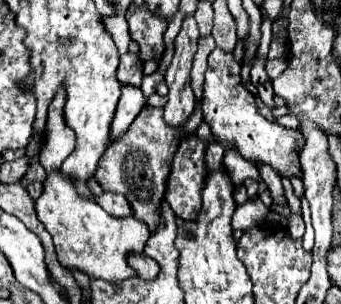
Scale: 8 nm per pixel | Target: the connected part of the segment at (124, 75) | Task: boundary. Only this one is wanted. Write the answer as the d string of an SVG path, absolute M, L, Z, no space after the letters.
M134 53L122 55L116 77L120 79L120 85L140 87L140 83L142 83L142 61L140 61L140 57Z

